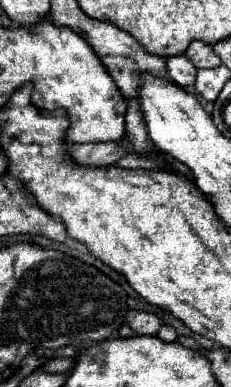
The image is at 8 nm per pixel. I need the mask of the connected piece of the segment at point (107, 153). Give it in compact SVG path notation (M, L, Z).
M127 135L119 143L87 143L87 145L71 145L69 153L81 165L115 165L123 155L133 151Z

